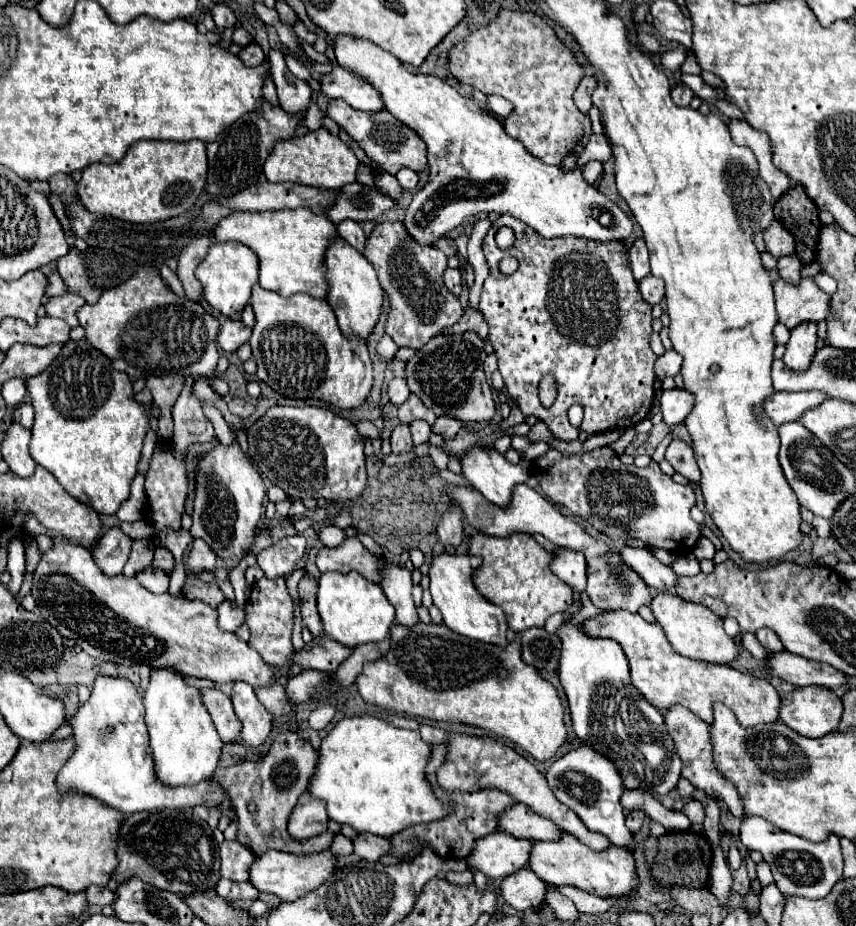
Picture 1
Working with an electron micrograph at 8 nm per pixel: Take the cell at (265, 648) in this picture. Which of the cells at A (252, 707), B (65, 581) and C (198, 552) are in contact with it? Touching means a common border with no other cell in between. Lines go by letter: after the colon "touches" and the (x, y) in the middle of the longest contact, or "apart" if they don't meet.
A: apart
B: touches (258, 653)
C: apart

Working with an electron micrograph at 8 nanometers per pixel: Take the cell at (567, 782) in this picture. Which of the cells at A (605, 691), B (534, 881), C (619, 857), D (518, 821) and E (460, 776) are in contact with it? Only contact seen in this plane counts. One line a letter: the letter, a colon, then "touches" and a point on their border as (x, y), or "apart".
A: touches (610, 761)
B: apart
C: touches (622, 847)
D: apart
E: touches (575, 811)

